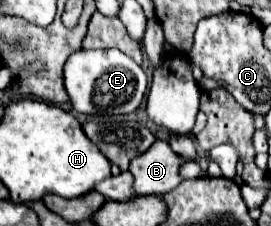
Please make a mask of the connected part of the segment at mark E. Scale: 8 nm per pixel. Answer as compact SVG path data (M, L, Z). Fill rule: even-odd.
M78 50L64 66L64 86L76 112L130 114L144 98L144 70L120 50Z

